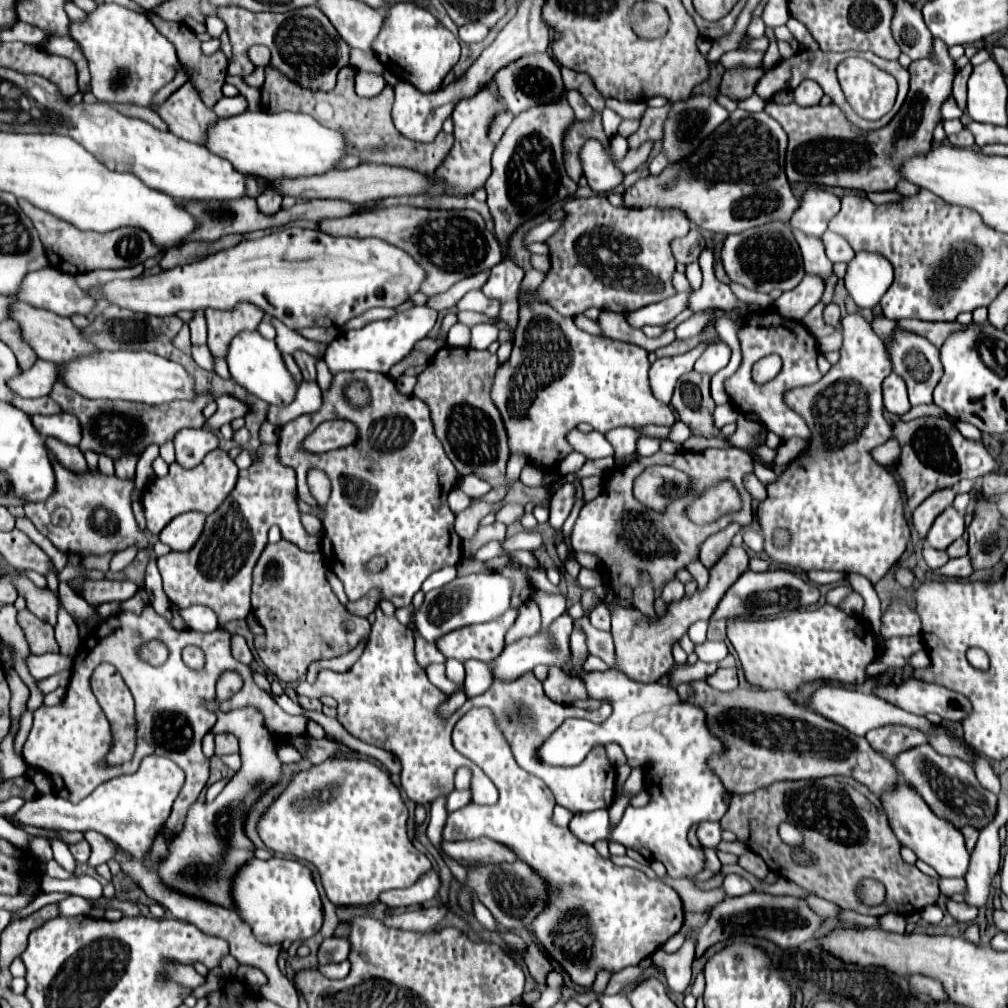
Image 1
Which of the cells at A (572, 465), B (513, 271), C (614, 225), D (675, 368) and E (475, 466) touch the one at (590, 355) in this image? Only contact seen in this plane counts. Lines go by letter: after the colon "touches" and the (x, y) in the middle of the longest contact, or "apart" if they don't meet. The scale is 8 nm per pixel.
A: touches (562, 460)
B: touches (518, 313)
C: touches (551, 307)
D: touches (651, 389)
E: touches (499, 410)

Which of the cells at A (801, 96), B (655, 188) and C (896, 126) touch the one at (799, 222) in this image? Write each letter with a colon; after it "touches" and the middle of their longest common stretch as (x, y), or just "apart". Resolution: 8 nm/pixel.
A: apart
B: touches (795, 210)
C: touches (820, 184)

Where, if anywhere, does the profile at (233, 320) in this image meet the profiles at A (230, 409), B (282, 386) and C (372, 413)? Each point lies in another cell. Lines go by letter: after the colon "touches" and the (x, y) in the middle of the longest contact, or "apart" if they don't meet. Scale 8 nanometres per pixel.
A: apart
B: touches (235, 336)
C: apart

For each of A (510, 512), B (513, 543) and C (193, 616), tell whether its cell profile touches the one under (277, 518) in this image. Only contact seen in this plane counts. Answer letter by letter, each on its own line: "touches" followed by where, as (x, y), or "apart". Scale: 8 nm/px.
A: apart
B: apart
C: touches (207, 607)

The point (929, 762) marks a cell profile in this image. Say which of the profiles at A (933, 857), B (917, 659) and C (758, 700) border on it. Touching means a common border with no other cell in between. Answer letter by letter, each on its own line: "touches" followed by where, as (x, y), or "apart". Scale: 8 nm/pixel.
A: touches (927, 803)
B: apart
C: touches (895, 768)

